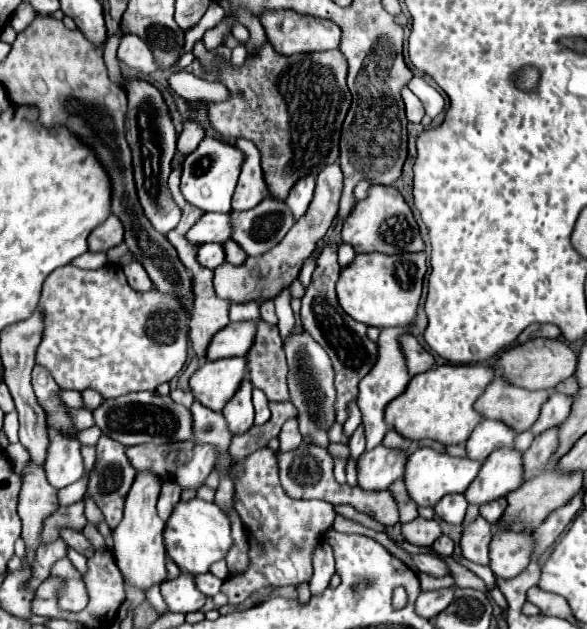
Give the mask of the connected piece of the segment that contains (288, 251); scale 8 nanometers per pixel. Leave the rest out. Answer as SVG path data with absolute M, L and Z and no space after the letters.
M337 163L327 165L319 175L317 175L317 187L315 187L315 197L307 209L307 213L289 229L289 233L283 237L279 245L269 249L267 253L259 257L247 257L243 265L231 265L231 263L221 263L215 269L213 277L213 287L215 295L219 299L231 301L231 303L265 303L269 299L275 299L283 289L287 289L299 275L305 259L315 251L317 241L325 237L327 229L331 227L337 209L339 209L339 199L343 191L343 173Z

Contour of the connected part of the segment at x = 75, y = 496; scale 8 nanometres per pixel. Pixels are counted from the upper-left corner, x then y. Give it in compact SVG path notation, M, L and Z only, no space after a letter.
M79 479L79 483L73 483L65 489L59 491L59 499L61 499L61 505L71 505L75 501L81 501L83 499L83 493L85 493L85 487L87 487L87 479Z

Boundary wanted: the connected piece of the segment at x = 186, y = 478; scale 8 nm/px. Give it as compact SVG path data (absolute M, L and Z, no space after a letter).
M195 445L193 457L185 465L177 467L173 477L181 485L181 489L199 489L205 485L207 475L213 471L215 463L215 447L213 445Z

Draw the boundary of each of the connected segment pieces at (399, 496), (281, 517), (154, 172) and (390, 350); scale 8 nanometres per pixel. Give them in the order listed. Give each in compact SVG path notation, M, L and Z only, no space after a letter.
M399 479L397 483L393 483L389 491L395 495L395 501L397 501L397 505L399 505L401 523L409 523L409 521L413 521L413 519L417 517L417 505L415 505L415 501L407 495L407 489L405 489L403 479Z
M263 447L255 453L251 453L245 461L235 463L233 467L233 483L235 483L235 511L241 517L247 533L249 533L249 557L251 557L251 565L243 575L237 577L229 577L221 591L229 597L229 603L239 605L243 603L247 597L251 597L255 591L263 589L263 587L281 587L285 583L293 583L293 581L309 581L313 575L313 567L311 567L311 551L315 549L315 545L321 539L321 533L327 531L329 527L333 527L335 521L335 509L331 503L327 501L303 501L303 499L291 499L281 483L279 483L279 467L277 467L277 457L275 451L269 447Z
M137 79L125 81L125 87L127 87L127 97L129 97L125 127L127 127L127 141L133 151L137 195L139 195L139 201L147 219L153 223L153 227L159 233L167 235L167 231L171 231L179 223L179 215L181 215L179 207L173 203L171 193L167 189L167 177L171 173L171 159L175 155L177 133L157 87L153 87L147 81L137 81Z
M395 327L395 329L381 329L379 335L379 359L375 363L375 367L369 371L367 377L361 379L359 383L359 397L357 397L357 407L361 409L363 415L363 427L365 427L365 439L367 439L367 451L371 451L373 447L381 445L385 433L389 431L385 419L383 419L383 411L387 407L389 401L393 401L397 395L401 395L409 383L409 373L405 367L405 359L399 347L399 335L405 333L405 327Z

